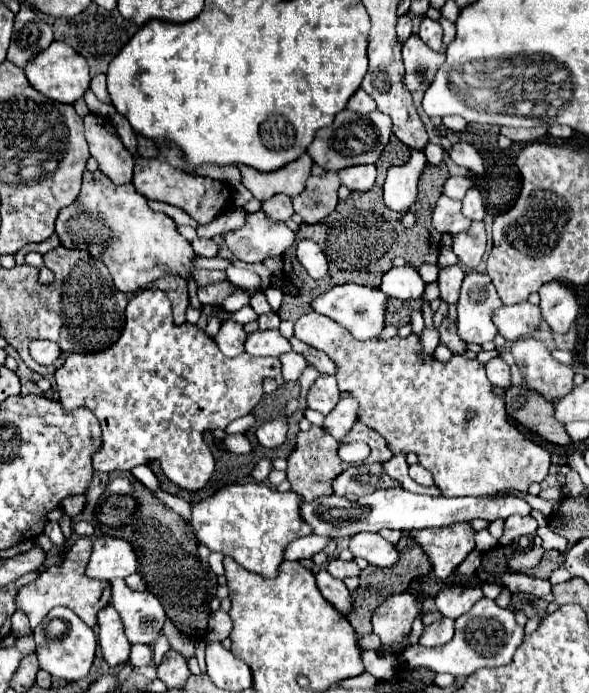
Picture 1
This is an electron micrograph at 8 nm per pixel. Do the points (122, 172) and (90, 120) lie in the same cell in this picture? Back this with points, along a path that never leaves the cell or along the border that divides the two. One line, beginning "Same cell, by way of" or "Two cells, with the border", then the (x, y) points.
Same cell, by way of (107, 146)

